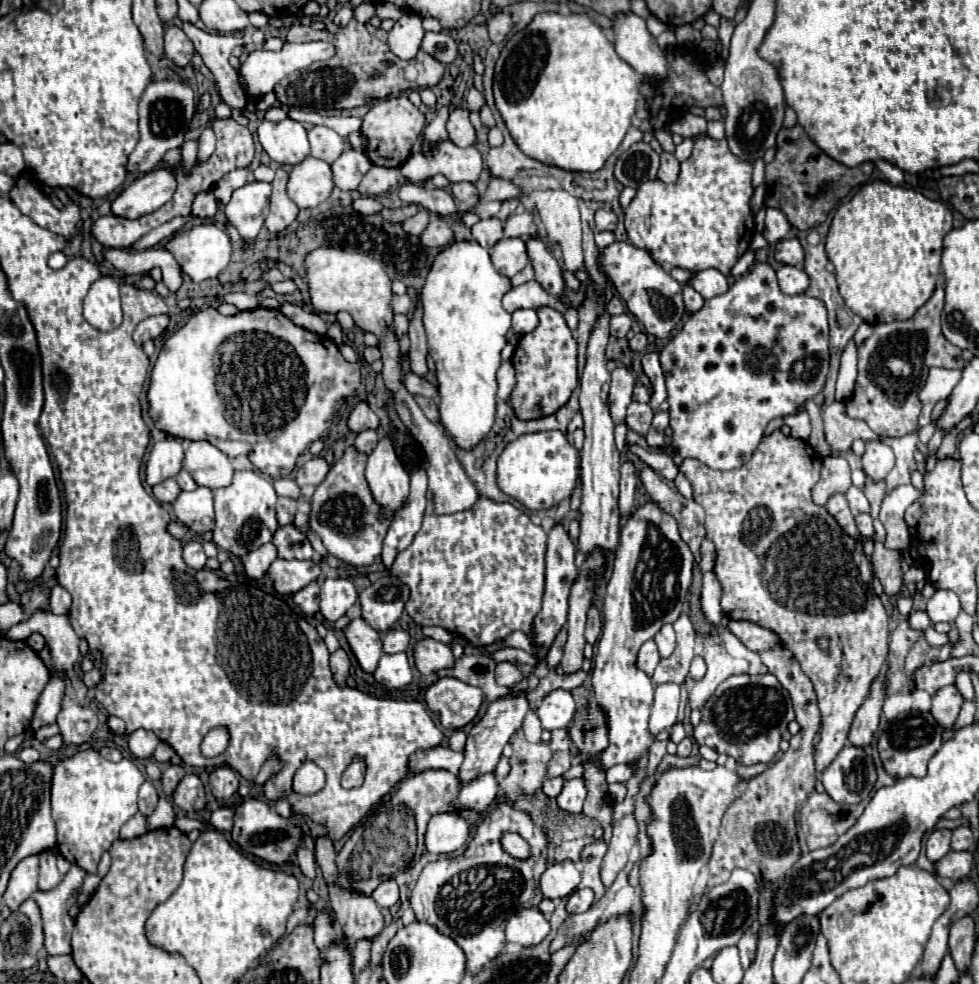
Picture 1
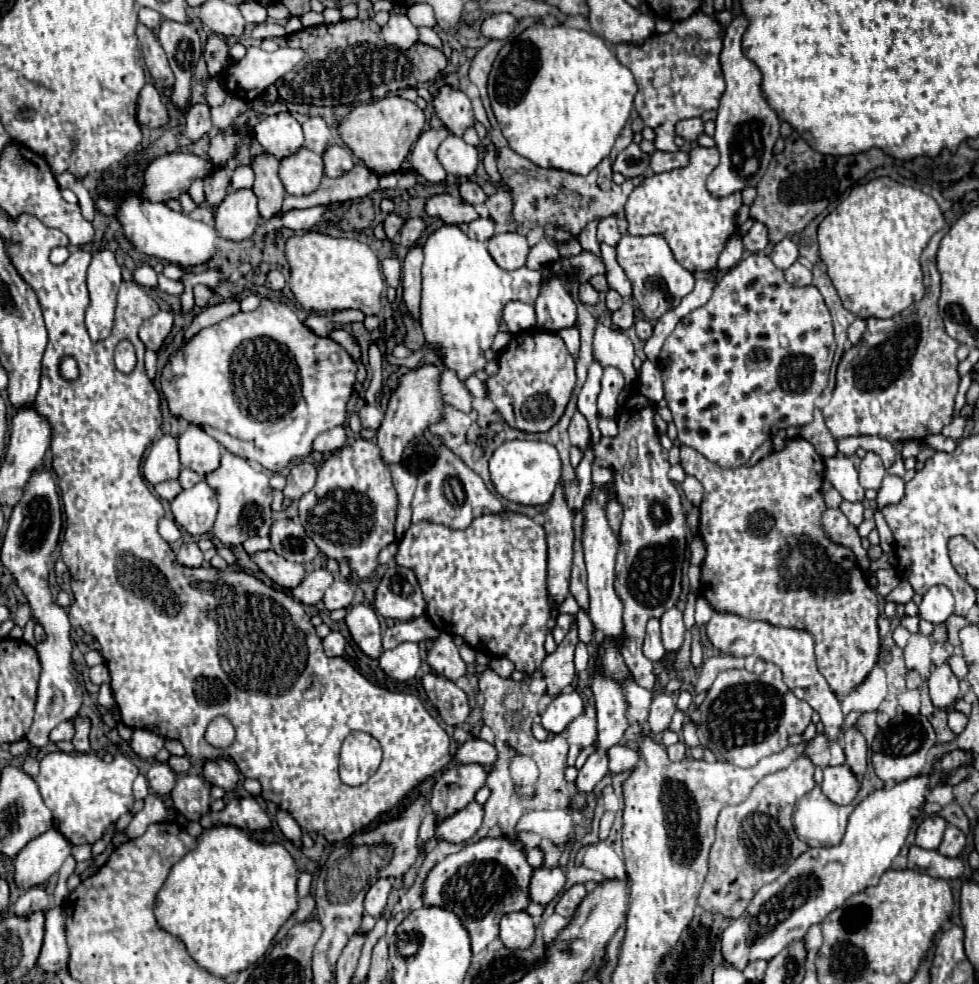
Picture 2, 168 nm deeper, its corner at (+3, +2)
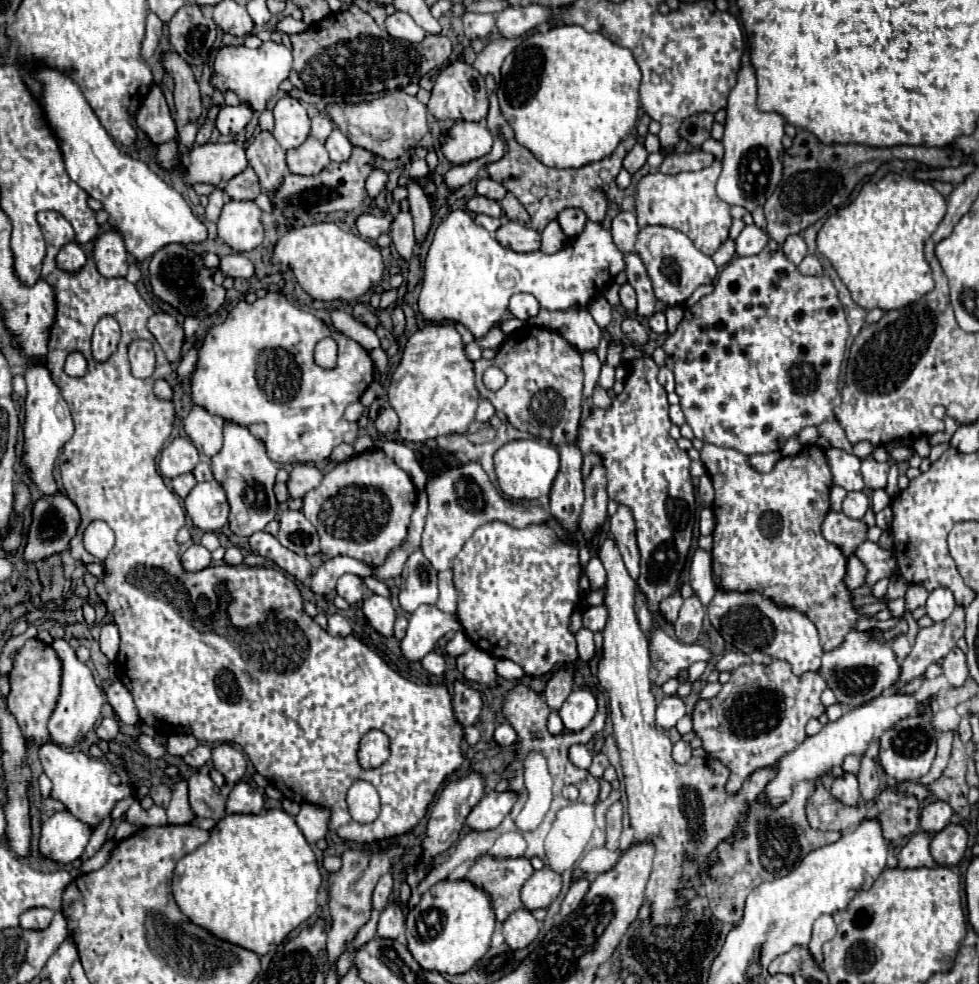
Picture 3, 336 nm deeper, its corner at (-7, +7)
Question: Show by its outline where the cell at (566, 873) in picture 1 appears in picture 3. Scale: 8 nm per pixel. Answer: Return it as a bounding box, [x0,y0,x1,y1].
[521,869,561,911]

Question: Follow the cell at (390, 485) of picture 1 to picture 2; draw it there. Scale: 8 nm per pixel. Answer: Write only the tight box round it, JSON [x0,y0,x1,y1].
[377,366,443,466]

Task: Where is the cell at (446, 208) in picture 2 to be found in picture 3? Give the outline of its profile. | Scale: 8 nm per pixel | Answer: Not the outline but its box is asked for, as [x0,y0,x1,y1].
[467,195,503,217]

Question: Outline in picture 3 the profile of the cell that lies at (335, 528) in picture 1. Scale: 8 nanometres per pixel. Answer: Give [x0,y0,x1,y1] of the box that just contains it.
[303,449,417,567]

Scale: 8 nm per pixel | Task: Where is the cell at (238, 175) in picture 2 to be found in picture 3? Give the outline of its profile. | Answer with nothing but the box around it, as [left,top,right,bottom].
[225,167,261,201]

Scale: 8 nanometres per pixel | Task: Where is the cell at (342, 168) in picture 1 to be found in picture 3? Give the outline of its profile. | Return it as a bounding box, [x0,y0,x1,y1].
[325,129,353,161]

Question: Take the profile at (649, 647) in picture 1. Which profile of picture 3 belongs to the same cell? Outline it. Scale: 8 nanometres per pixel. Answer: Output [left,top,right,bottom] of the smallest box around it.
[659,591,683,623]

